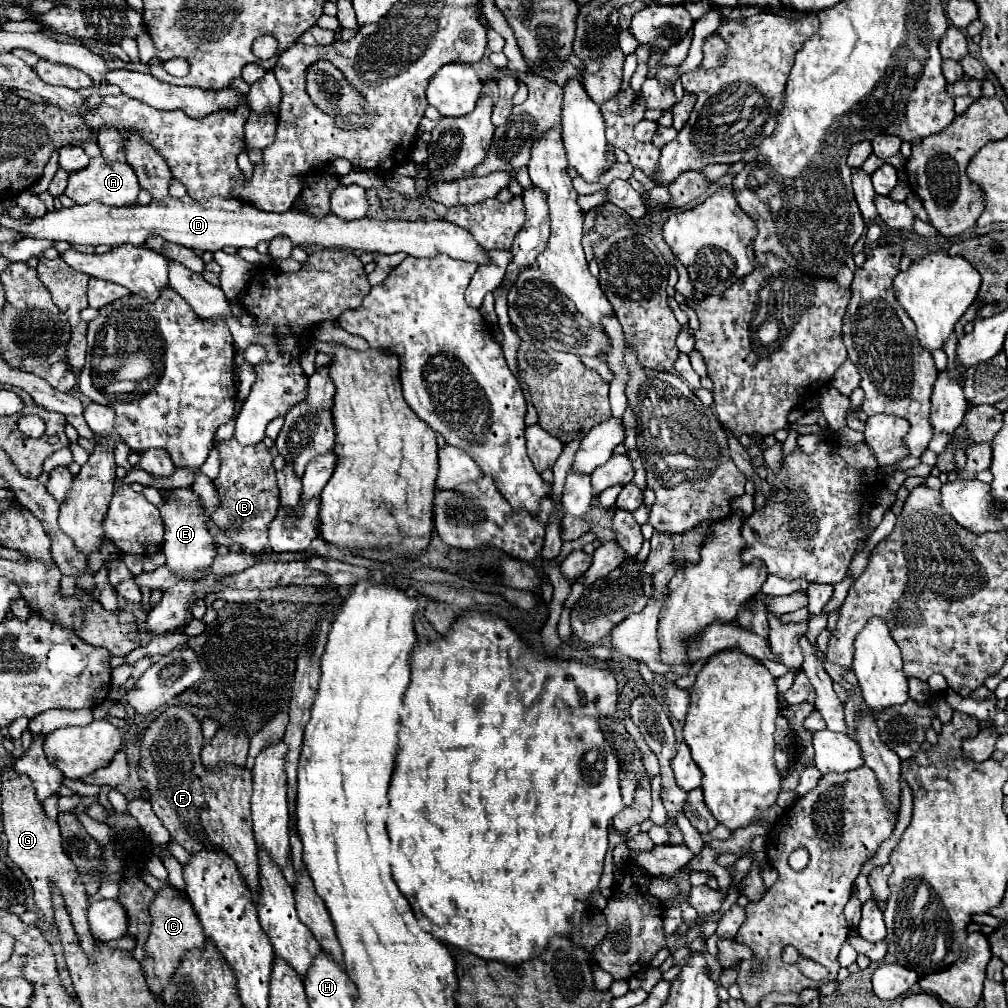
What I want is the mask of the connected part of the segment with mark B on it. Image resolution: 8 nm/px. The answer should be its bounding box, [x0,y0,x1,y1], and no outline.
[211,438,279,552]

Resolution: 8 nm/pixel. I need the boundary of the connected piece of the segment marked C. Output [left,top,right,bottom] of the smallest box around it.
[143,886,205,994]

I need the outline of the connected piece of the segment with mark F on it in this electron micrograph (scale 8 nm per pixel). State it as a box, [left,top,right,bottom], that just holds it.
[137,706,259,898]

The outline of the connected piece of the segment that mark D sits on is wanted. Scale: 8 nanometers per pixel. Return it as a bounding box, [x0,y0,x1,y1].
[21,196,487,264]

